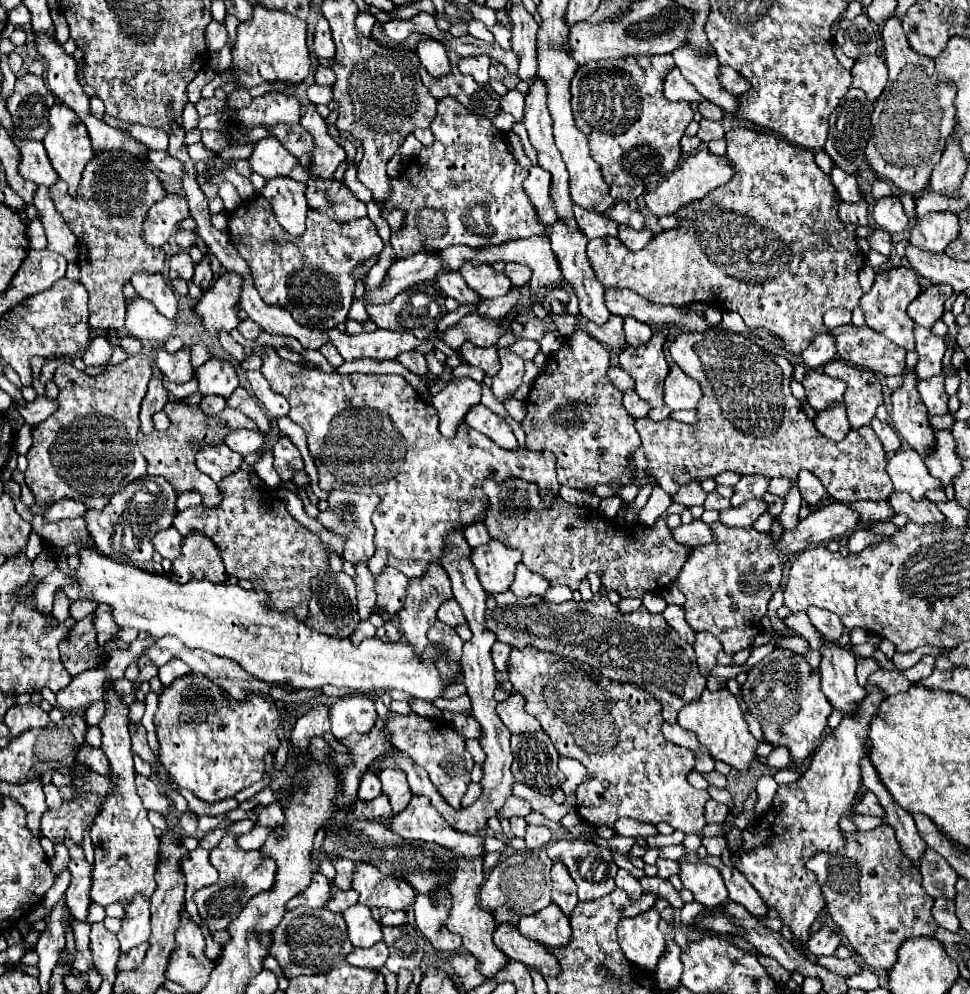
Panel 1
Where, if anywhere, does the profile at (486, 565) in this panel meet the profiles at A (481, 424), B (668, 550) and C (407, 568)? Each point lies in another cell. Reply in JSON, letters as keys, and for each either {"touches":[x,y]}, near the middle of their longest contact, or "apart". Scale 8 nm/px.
{"A":"apart","B":{"touches":[511,547]},"C":"apart"}

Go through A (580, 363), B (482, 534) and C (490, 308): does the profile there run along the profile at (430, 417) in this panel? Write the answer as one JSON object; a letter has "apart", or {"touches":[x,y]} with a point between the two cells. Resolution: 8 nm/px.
{"A":{"touches":[555,460]},"B":{"touches":[472,522]},"C":"apart"}

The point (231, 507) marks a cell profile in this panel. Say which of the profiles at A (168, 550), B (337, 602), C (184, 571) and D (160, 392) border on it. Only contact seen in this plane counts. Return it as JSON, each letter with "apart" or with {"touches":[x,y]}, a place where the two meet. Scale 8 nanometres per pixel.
{"A":{"touches":[177,530]},"B":{"touches":[310,591]},"C":{"touches":[214,544]},"D":"apart"}

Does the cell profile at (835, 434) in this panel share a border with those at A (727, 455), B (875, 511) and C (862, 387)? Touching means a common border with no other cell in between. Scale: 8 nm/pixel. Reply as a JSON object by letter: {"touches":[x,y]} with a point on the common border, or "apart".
{"A":{"touches":[825,435]},"B":"apart","C":{"touches":[847,416]}}

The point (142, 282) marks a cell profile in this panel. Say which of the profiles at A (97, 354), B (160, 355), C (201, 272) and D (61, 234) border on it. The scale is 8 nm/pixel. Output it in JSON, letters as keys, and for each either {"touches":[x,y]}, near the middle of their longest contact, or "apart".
{"A":"apart","B":"apart","C":"apart","D":{"touches":[145,271]}}

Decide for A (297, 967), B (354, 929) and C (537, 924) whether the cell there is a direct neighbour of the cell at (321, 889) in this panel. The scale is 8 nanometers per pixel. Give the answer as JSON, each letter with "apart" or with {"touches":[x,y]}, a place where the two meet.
{"A":{"touches":[306,906]},"B":"apart","C":"apart"}

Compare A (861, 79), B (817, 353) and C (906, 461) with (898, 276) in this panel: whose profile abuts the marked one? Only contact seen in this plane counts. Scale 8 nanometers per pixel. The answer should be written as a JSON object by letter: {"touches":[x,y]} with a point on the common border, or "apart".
{"A":"apart","B":"apart","C":"apart"}

